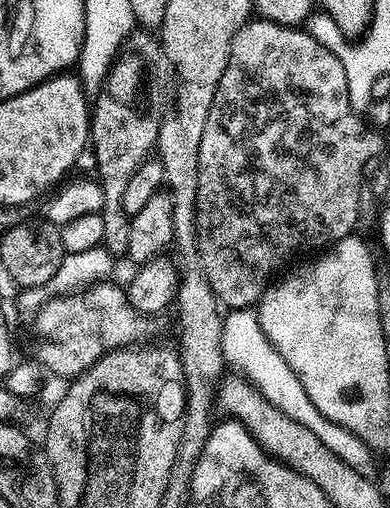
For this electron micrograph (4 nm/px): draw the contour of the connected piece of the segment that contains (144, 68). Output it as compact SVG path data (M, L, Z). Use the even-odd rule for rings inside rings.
M134 30L132 33L125 38L120 47L120 51L116 53L116 59L112 62L112 68L108 72L108 77L105 78L103 86L99 92L95 93L94 103L90 108L90 152L96 155L96 172L95 175L98 177L98 183L102 194L104 195L104 211L102 213L104 218L104 243L103 247L107 248L112 253L113 257L120 258L125 255L128 251L128 242L130 240L130 226L128 221L130 217L126 214L126 210L122 206L122 194L126 194L126 185L130 182L130 177L134 175L134 170L138 170L138 166L142 166L142 162L149 159L153 155L154 149L156 148L156 139L160 133L160 128L164 125L166 119L166 113L164 113L164 103L169 103L168 98L164 95L163 88L167 86L168 80L170 84L170 72L169 72L168 59L164 57L164 47L161 46L159 39L151 31L148 30Z

